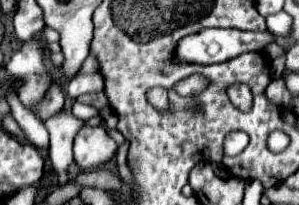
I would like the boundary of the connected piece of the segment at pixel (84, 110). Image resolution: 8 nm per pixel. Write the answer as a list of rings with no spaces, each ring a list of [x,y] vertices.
[[[76,101],[76,103],[74,103],[74,107],[72,107],[72,113],[74,113],[78,119],[88,121],[88,119],[92,119],[92,117],[96,117],[96,115],[98,115],[98,109],[96,109],[96,107],[92,107],[92,105],[86,105],[86,103]]]

